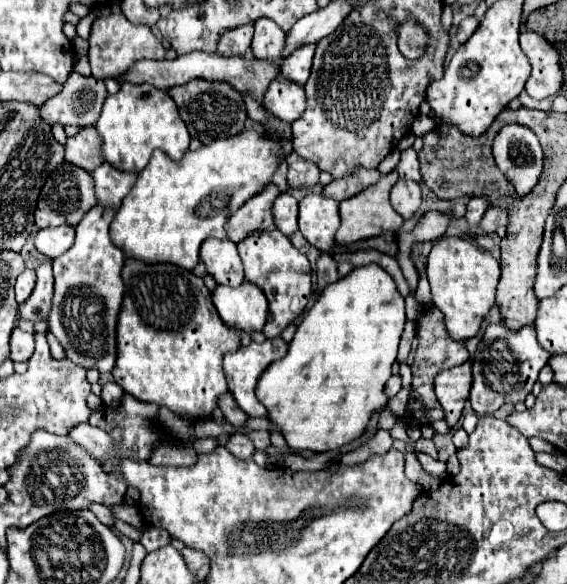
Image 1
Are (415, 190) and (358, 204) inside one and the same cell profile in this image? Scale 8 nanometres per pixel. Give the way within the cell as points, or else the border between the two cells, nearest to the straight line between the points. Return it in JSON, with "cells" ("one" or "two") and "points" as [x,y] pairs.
{"cells":"two","points":[[400,178],[391,189],[390,202],[395,211],[404,220]]}

